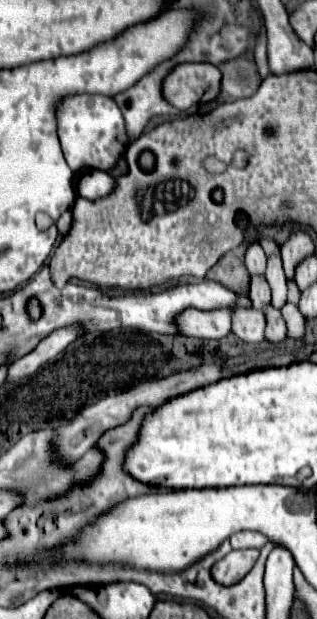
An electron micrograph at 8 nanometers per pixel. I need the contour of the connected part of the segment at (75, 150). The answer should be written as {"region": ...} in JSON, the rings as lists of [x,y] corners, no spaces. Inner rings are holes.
{"region":[[[69,95],[57,103],[57,133],[69,167],[77,173],[85,167],[109,169],[127,149],[123,115],[117,103],[107,95]]]}

